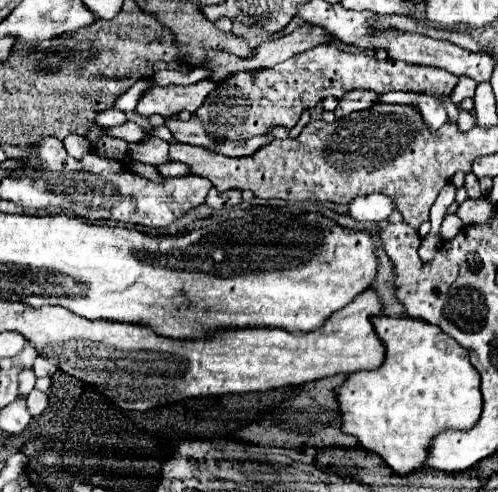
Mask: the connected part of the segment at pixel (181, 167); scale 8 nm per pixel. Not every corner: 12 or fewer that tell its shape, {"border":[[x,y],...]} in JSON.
{"border":[[180,162],[158,166],[164,176],[190,174],[190,166]]}

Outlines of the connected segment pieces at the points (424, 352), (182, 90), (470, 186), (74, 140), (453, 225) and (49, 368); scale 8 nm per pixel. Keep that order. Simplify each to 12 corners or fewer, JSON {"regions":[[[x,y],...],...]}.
{"regions":[[[374,316],[378,370],[338,388],[342,432],[396,474],[482,414],[468,352]],[[154,86],[142,94],[136,112],[170,118],[196,112],[214,86]],[[474,172],[466,174],[464,182],[468,196],[478,198],[480,184],[478,178],[474,176]],[[68,136],[66,150],[78,158],[90,150],[90,142],[84,136]],[[456,213],[442,222],[440,236],[452,240],[463,227]],[[38,356],[32,370],[36,376],[52,376],[58,370],[44,356]]]}

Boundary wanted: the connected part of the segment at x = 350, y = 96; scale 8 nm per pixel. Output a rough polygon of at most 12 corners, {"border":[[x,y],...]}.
{"border":[[366,90],[348,92],[334,110],[338,118],[380,101]]}

